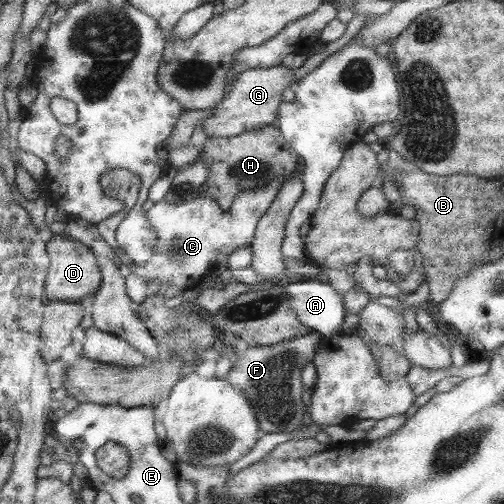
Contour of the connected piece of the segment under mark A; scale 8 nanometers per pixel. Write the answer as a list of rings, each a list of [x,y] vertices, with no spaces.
[[[296,281],[285,286],[284,295],[299,323],[325,337],[341,329],[345,316],[342,296],[330,284],[319,281]]]

